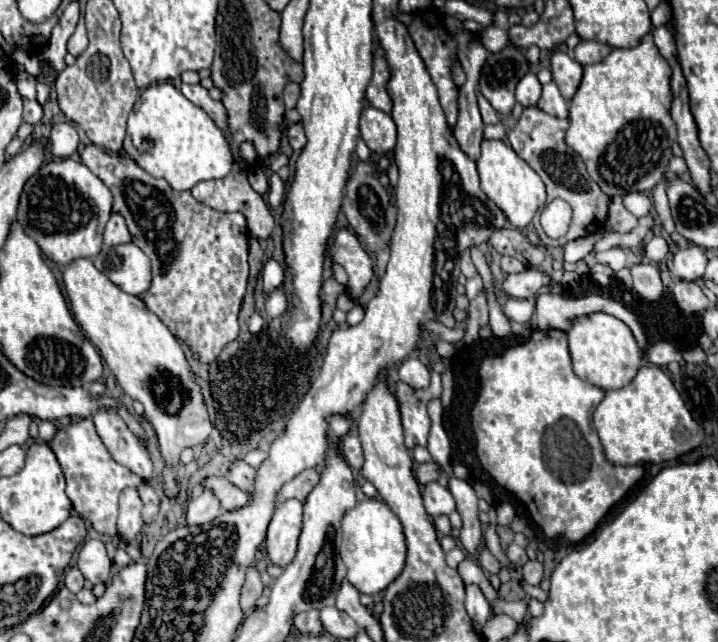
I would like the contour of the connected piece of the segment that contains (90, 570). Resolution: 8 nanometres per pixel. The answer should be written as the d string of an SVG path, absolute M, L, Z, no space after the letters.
M86 540L78 552L78 568L86 580L92 584L100 584L108 580L112 562L106 554L104 542L100 540Z

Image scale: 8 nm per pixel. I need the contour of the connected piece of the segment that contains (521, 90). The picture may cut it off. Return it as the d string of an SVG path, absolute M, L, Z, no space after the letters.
M528 72L520 82L518 82L518 88L516 88L516 100L522 104L522 106L536 106L542 90L540 90L540 82L536 78L536 74Z

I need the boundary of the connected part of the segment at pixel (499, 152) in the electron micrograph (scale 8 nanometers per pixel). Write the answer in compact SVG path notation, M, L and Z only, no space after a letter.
M502 140L482 142L478 174L480 174L480 186L486 192L486 196L508 216L508 220L516 228L526 228L532 222L536 210L546 204L546 188L542 184L542 178L510 148L510 144Z

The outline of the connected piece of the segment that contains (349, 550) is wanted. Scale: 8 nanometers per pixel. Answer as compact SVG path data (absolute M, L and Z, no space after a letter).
M366 498L358 502L342 518L342 562L348 568L346 580L362 594L382 592L404 568L406 542L402 534L402 524L398 516L388 508L386 502L378 498Z

